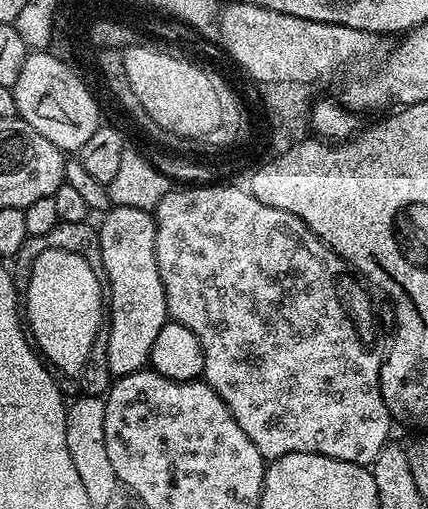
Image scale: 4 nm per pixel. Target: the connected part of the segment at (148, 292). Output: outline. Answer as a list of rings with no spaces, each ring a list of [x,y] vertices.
[[[116,206],[110,207],[102,220],[105,221],[99,224],[99,246],[103,250],[104,279],[107,281],[107,330],[109,326],[109,337],[105,340],[105,364],[113,371],[114,377],[126,376],[142,371],[149,364],[151,346],[155,346],[159,330],[163,330],[163,326],[169,320],[163,278],[159,278],[159,266],[155,258],[157,221],[154,213],[144,208]]]

